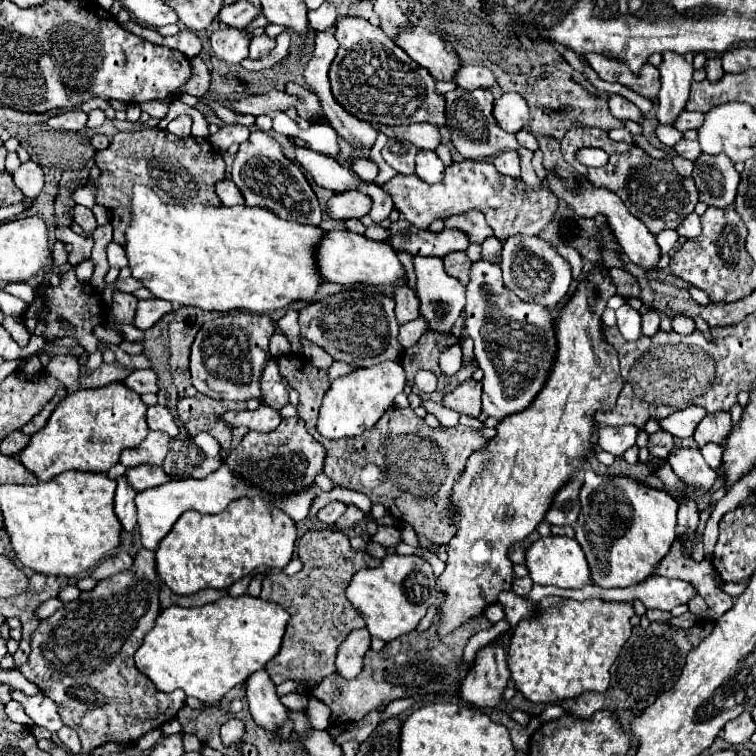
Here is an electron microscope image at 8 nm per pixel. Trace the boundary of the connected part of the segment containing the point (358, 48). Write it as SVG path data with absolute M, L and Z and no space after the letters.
M344 17L338 19L334 27L334 37L338 39L340 47L330 67L330 83L334 97L346 111L350 111L362 121L368 121L370 125L410 125L422 121L432 125L444 125L444 95L436 91L436 81L428 73L428 69L412 63L408 53L396 47L396 43L388 35L384 35L378 25L372 25L368 19L362 17Z

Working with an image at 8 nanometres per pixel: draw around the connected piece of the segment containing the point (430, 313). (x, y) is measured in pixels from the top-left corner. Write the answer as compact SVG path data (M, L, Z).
M414 257L414 271L416 271L416 295L420 299L420 315L426 319L428 329L442 333L442 335L452 335L452 327L456 319L460 317L460 311L466 305L466 287L458 281L452 279L444 271L444 263L440 257Z

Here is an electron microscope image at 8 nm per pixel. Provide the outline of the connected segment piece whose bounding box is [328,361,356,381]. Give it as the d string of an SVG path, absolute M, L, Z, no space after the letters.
M334 363L330 369L328 369L328 377L330 377L330 381L334 381L334 379L338 379L338 377L342 377L342 375L346 375L346 373L350 373L350 371L354 371L356 367L352 367L352 365L346 365L346 363Z

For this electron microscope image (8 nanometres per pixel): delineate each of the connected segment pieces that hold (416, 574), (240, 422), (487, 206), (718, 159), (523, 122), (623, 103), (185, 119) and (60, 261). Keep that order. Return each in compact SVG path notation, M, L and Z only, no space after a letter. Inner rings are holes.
M388 553L382 565L376 569L360 569L346 587L348 601L356 607L366 621L366 629L372 637L382 641L392 641L416 629L420 619L426 615L428 607L436 603L436 577L428 561L418 555L398 555Z
M260 405L256 411L228 411L224 415L220 415L220 421L228 423L230 427L248 427L248 429L256 429L260 433L268 433L274 431L282 417L276 409L268 407L268 405Z
M456 161L446 167L444 179L434 185L422 183L416 175L396 175L382 187L392 195L396 209L420 229L428 229L428 225L436 219L476 209L484 213L488 225L494 229L494 235L502 241L520 233L538 235L558 211L558 199L546 181L542 181L538 189L532 189L522 179L500 175L488 161Z
M724 153L700 155L700 159L694 161L692 177L696 181L700 201L722 209L734 203L740 175Z
M504 93L494 103L494 117L504 131L518 133L528 127L530 109L520 93Z
M610 95L608 105L610 105L610 111L612 111L614 117L624 119L624 121L642 123L642 111L632 101L628 101L626 97L622 97L622 95Z
M180 115L180 117L176 117L176 119L172 119L168 123L168 131L178 135L178 137L188 137L190 135L190 127L192 127L190 115Z
M56 241L53 247L53 263L56 267L63 266L68 262L68 254L64 248L64 242Z

